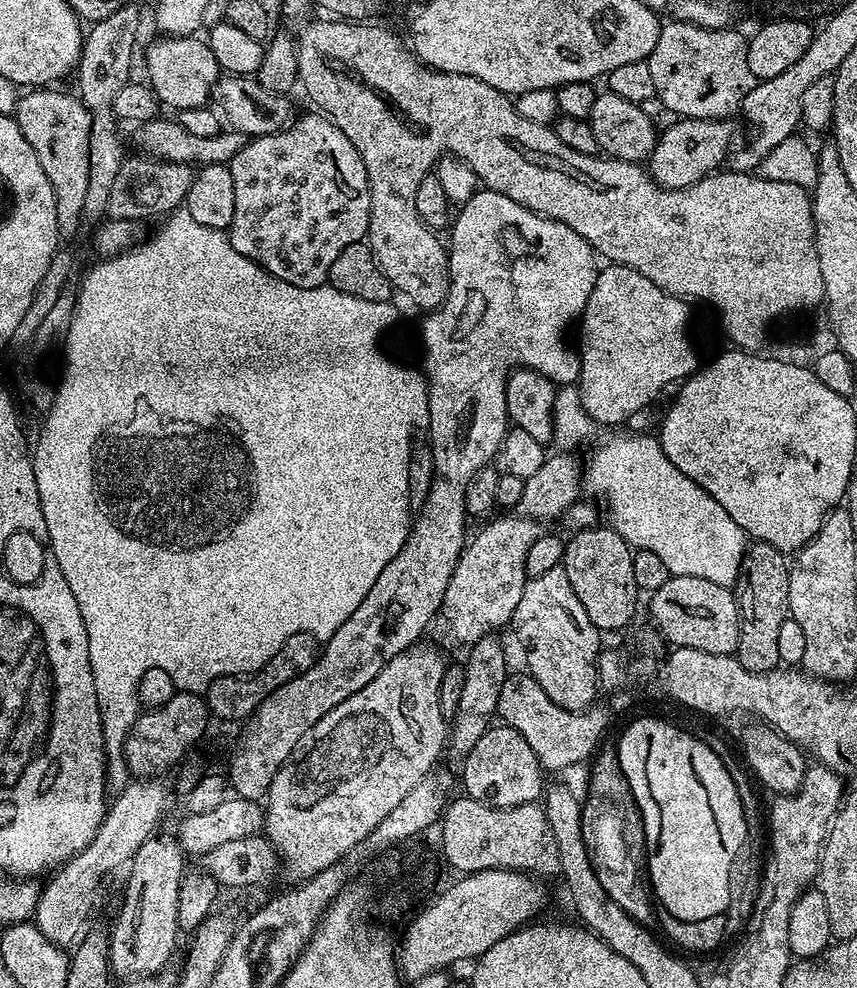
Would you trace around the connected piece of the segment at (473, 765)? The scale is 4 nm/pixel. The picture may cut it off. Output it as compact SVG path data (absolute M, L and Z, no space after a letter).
M503 722L487 728L482 738L474 742L474 750L470 750L468 755L463 757L462 764L464 764L463 795L495 808L537 803L546 788L545 773L529 743L518 730Z

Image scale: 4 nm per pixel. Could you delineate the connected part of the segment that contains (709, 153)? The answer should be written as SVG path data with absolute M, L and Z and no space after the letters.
M681 118L670 130L660 132L646 161L647 171L664 188L685 188L705 180L727 161L732 144L731 119L693 120Z

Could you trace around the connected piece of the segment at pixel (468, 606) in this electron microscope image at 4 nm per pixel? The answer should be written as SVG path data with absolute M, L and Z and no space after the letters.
M519 514L502 515L486 525L473 540L471 537L467 541L464 553L454 566L450 586L446 586L444 605L439 615L442 620L444 616L444 628L449 638L463 646L477 644L483 636L499 633L505 626L511 625L514 610L518 610L518 602L522 598L520 589L526 583L526 554L542 535L537 521Z

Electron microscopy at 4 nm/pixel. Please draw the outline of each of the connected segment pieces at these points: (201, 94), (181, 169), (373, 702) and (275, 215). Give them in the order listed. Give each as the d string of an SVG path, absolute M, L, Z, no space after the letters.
M199 35L164 36L148 48L144 64L148 67L147 83L165 109L203 108L213 95L222 73L210 46Z
M129 155L118 170L118 176L110 187L107 215L115 220L147 222L151 216L167 217L187 201L194 172L187 164L175 164L169 160L158 160L154 156Z
M413 646L408 651L398 654L390 662L386 662L386 666L382 666L382 670L374 678L374 682L366 682L366 686L362 686L362 690L358 690L358 694L350 694L350 698L346 698L346 702L334 706L334 710L330 710L330 714L326 714L321 720L314 722L314 726L310 726L310 730L306 730L306 734L300 739L298 746L289 754L286 763L277 770L276 777L268 787L262 832L268 843L276 849L276 855L282 861L283 871L284 868L288 871L292 882L308 881L320 871L326 870L328 866L333 866L334 862L343 858L348 850L353 849L358 842L366 838L382 822L382 818L385 818L394 806L398 806L402 798L405 798L410 790L414 790L414 786L417 786L422 778L426 778L428 773L437 767L436 759L439 758L440 751L443 753L446 748L446 721L438 702L438 690L442 687L442 674L446 667L446 659L444 660L443 654L436 648L420 647Z
M315 115L299 117L273 136L249 139L228 163L230 178L234 178L234 218L227 233L234 250L246 254L274 278L299 288L321 287L328 279L330 266L334 266L334 258L346 246L359 244L367 237L372 201L366 166L358 150L327 116Z

